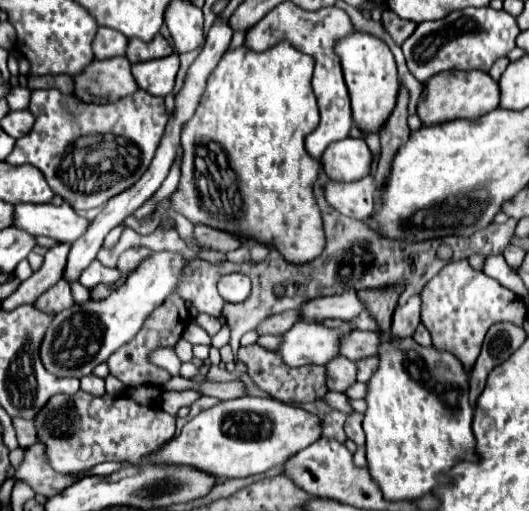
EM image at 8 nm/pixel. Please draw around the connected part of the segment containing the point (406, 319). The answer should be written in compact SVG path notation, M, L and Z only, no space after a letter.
M413 296L403 308L395 310L391 334L395 334L397 338L411 338L421 322L419 312L421 312L421 300L419 296Z

